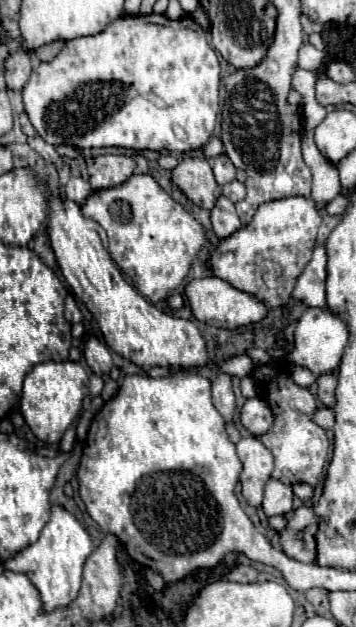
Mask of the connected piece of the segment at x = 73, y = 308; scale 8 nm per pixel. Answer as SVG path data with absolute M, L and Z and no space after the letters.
M68 295L68 297L66 297L64 317L66 317L66 321L68 321L70 325L74 325L74 323L78 323L78 321L80 321L80 311L78 311L78 305L76 305L76 301L74 301L74 297L72 297L72 295Z

